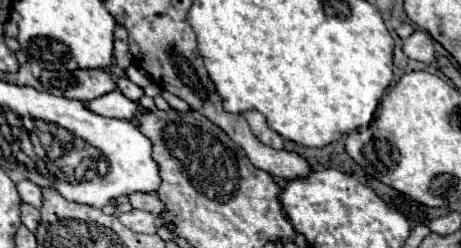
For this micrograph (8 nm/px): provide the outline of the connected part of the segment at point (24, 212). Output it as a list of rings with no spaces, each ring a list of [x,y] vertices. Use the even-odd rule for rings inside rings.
[[[21,204],[21,222],[31,230],[31,232],[35,232],[37,230],[37,226],[39,226],[39,210],[35,208],[35,206],[31,206],[31,204]]]

